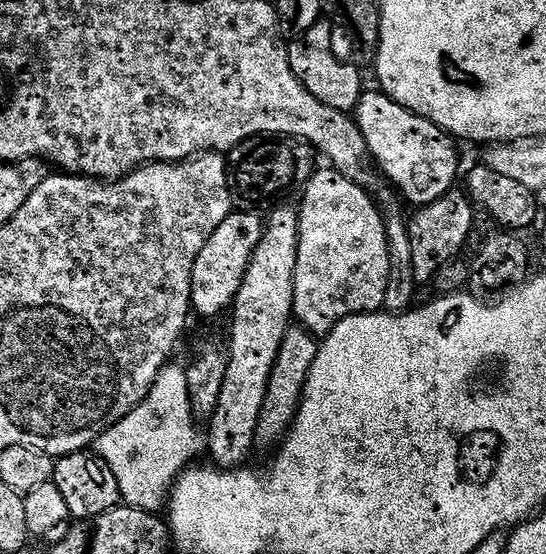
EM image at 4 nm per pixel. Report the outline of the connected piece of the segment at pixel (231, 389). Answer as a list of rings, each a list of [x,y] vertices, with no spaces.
[[[294,207],[279,208],[270,217],[265,220],[263,237],[257,246],[257,250],[253,254],[253,258],[249,262],[249,266],[245,270],[245,278],[241,282],[241,290],[235,295],[235,303],[230,309],[229,317],[231,316],[231,340],[227,344],[227,369],[225,370],[225,382],[221,386],[221,399],[217,401],[217,410],[213,410],[211,419],[206,425],[207,436],[205,435],[205,448],[208,452],[211,451],[211,456],[218,467],[238,468],[246,465],[247,460],[251,456],[251,451],[257,448],[255,443],[255,435],[257,434],[257,424],[261,422],[261,410],[265,406],[265,392],[269,390],[269,378],[273,374],[273,366],[277,362],[277,354],[281,354],[281,342],[285,342],[285,334],[293,327],[293,317],[295,315],[295,275],[297,274],[297,246],[299,245],[299,214]]]

